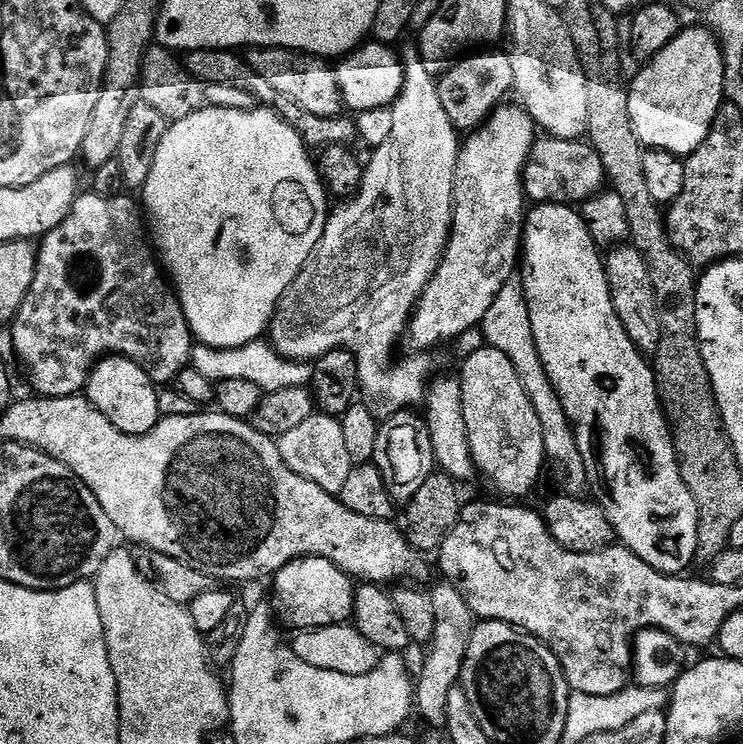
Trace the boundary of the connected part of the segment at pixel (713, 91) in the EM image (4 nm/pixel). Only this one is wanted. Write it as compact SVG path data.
M704 26L685 27L653 60L647 61L628 88L628 105L634 134L638 134L645 149L657 148L670 154L686 158L706 138L708 128L714 122L721 104L725 103L724 49L715 32Z

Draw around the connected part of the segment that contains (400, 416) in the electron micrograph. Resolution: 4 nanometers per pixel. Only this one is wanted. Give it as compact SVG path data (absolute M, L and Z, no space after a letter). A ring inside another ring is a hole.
M409 410L394 414L390 419L383 421L378 430L378 443L374 445L372 463L378 466L378 470L382 470L382 479L386 482L386 490L390 490L390 498L394 498L396 505L403 506L411 502L414 494L418 494L418 490L426 482L426 478L430 478L430 474L437 471L438 468L434 454L434 442L430 442L430 430L423 415Z

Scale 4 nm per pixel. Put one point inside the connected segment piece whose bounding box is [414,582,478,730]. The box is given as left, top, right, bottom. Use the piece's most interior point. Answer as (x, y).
(454, 623)

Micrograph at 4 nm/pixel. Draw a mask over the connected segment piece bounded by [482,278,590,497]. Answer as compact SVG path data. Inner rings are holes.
M510 279L506 286L502 286L502 290L498 290L498 298L494 298L490 310L486 310L483 332L488 339L485 340L487 347L502 350L502 354L510 358L514 370L518 370L518 378L522 378L522 386L526 386L526 394L530 394L530 402L534 402L534 414L538 414L538 422L542 422L544 455L547 463L556 467L556 476L564 487L561 489L569 496L583 497L590 488L586 462L582 462L582 450L578 450L572 423L566 418L566 410L562 410L562 402L546 374L546 366L542 366L542 358L534 342L534 326L530 326L530 310L523 279Z

